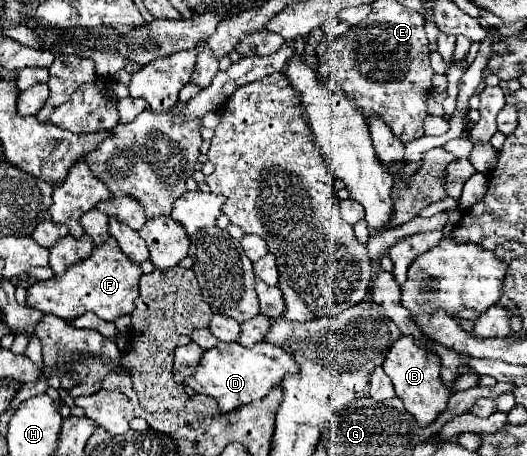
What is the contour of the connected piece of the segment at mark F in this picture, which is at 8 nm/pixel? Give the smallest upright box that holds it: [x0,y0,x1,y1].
[26,238,140,322]

